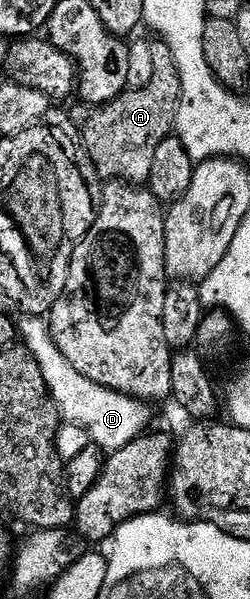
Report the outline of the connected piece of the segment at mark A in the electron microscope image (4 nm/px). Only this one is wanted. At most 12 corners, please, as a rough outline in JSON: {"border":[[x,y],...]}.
{"border":[[174,51],[154,75],[95,106],[83,146],[101,178],[143,186],[180,106]]}

